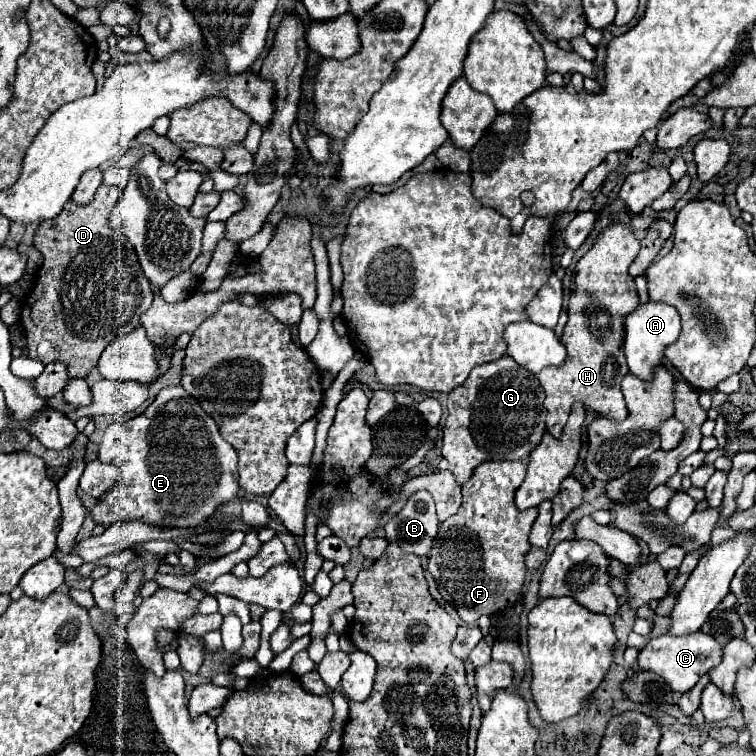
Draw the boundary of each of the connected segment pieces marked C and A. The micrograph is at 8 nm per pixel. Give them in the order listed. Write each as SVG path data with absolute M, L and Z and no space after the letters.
M698 631L696 635L688 637L672 637L672 635L660 635L654 637L638 655L638 667L642 671L652 671L660 677L664 677L670 685L672 691L676 693L688 693L702 675L706 675L710 669L714 669L722 661L722 645Z
M648 301L640 305L632 315L626 319L626 337L624 337L624 355L630 367L630 373L642 381L650 381L654 371L664 363L664 349L672 345L680 337L680 315L668 303L654 303Z

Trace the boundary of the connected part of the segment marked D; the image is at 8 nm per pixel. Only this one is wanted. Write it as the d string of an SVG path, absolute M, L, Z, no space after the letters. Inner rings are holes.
M102 183L92 203L76 205L68 199L60 215L42 221L34 235L34 247L44 255L44 263L32 293L21 308L20 322L28 341L28 357L40 359L42 363L60 359L68 365L70 377L86 377L98 363L104 347L116 337L140 327L140 315L152 305L152 287L140 269L136 251L108 225L108 217L120 197L120 189Z

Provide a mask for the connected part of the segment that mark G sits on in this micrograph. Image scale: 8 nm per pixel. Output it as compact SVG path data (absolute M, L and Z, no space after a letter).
M502 355L488 365L478 365L468 375L468 381L448 395L448 417L442 433L442 457L448 461L448 471L454 475L458 485L464 485L482 461L528 461L530 453L538 447L542 435L546 433L544 389L540 387L538 375L528 373L528 369L520 367L508 355Z

